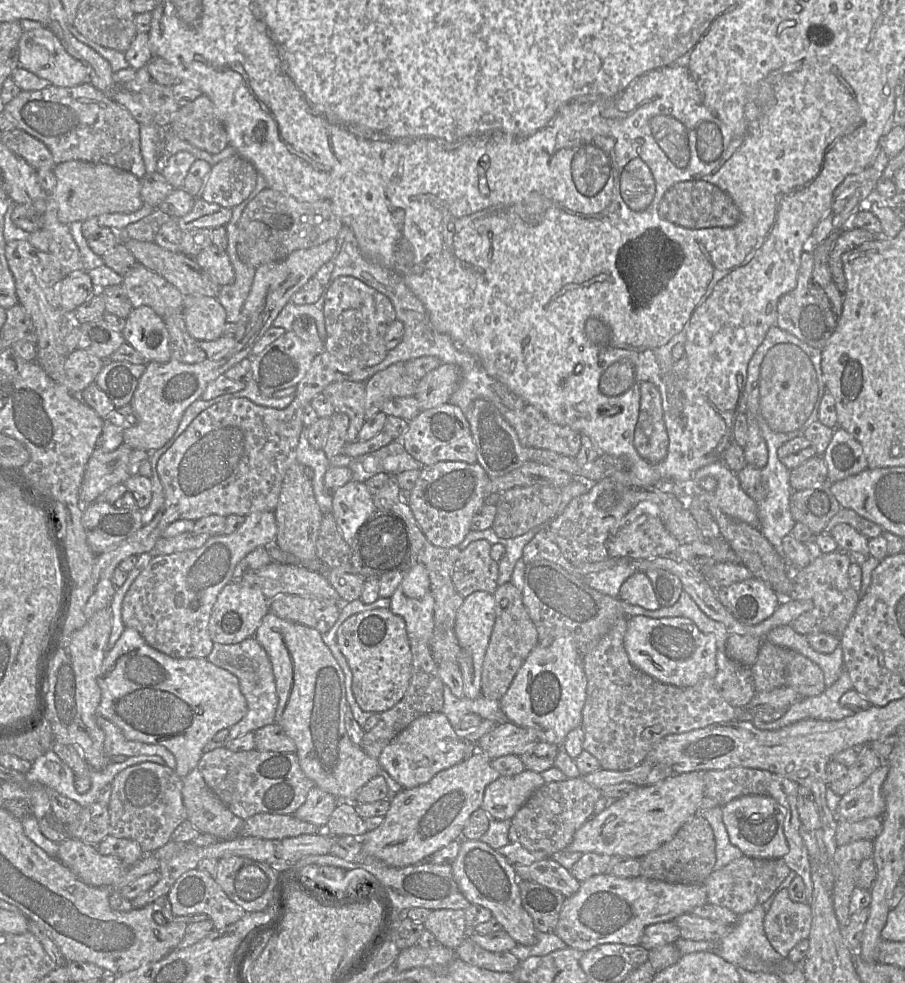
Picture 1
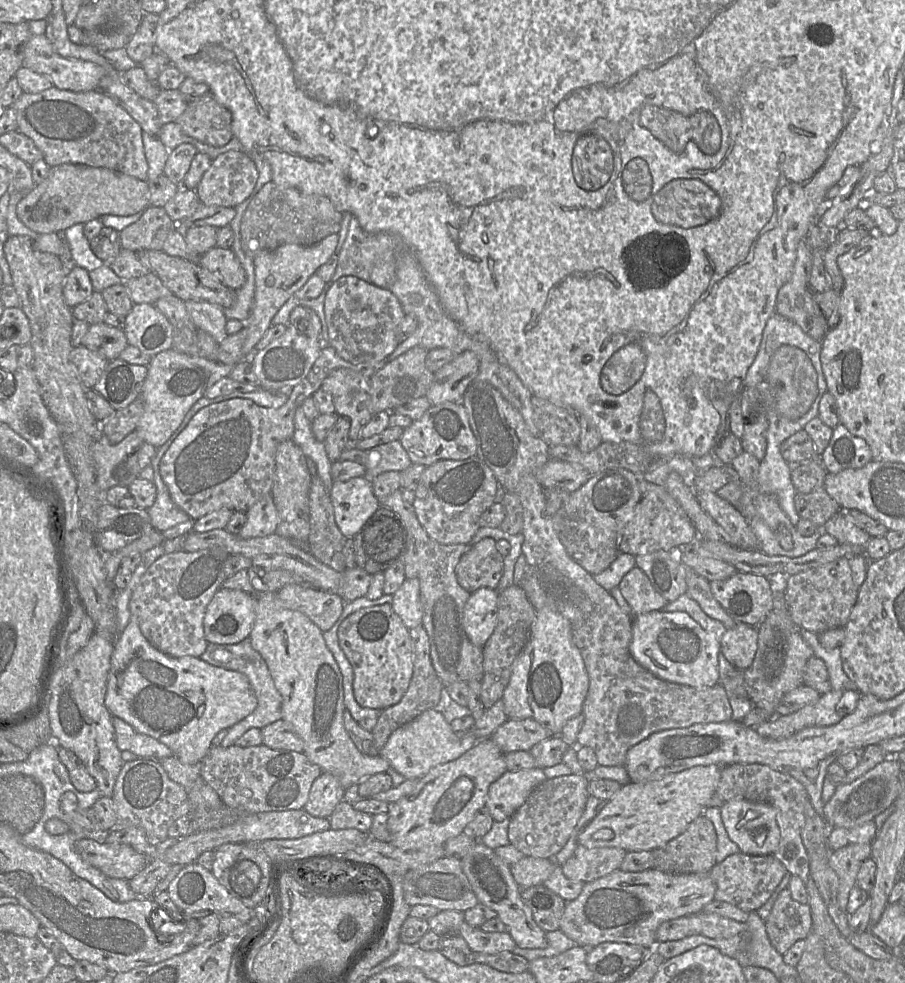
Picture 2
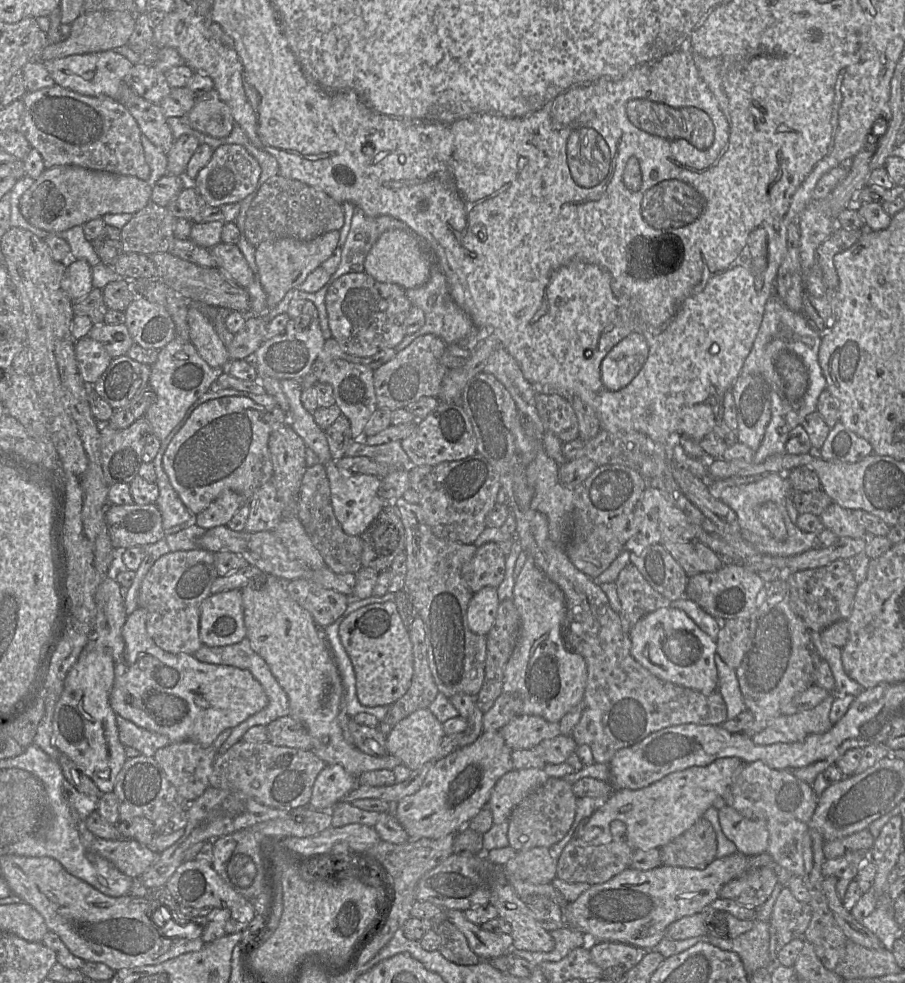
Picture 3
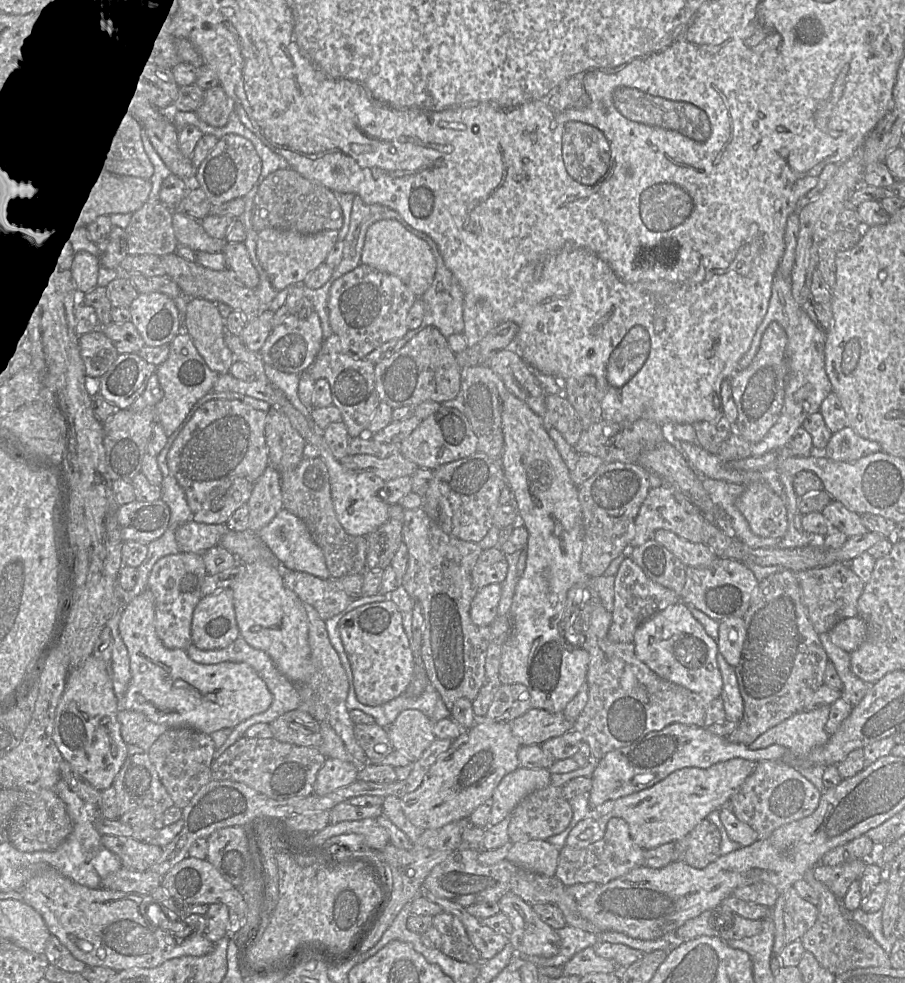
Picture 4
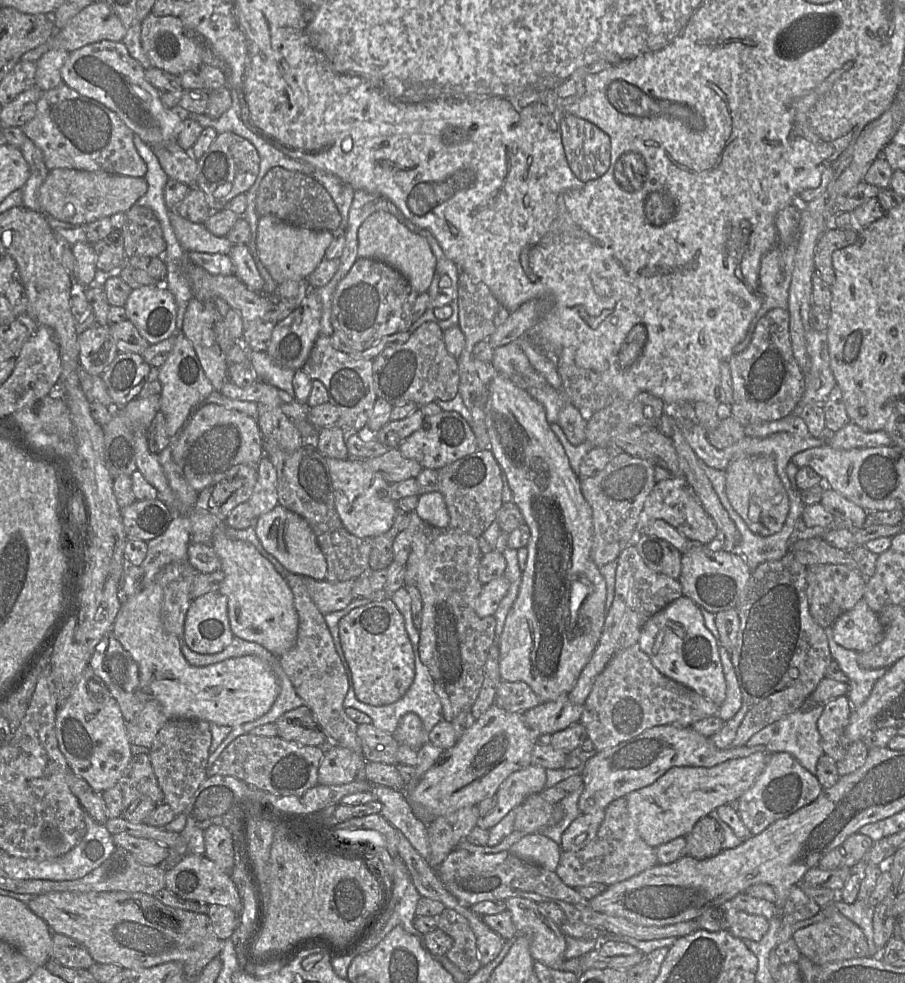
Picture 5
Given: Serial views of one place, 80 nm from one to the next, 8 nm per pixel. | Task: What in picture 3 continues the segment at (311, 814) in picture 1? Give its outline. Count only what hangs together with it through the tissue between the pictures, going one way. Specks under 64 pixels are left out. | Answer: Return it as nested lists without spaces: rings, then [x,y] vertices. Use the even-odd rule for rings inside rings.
[[[325,765],[313,783],[308,806],[318,811],[330,811],[334,805],[342,801],[355,786],[356,777],[347,773],[341,765]]]

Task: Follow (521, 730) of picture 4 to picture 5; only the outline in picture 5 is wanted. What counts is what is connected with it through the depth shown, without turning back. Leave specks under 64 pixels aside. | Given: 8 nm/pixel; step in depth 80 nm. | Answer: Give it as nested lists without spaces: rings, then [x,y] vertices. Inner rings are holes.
[[[565,694],[526,711],[523,721],[529,729],[540,736],[540,741],[545,741],[545,737],[579,722],[583,709],[584,704],[572,703],[568,694]]]

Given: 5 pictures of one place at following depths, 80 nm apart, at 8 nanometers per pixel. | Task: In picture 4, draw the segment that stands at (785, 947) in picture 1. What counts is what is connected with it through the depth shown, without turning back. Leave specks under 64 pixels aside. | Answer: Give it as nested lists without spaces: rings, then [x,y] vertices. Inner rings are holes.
[[[792,886],[786,893],[783,909],[785,945],[800,940],[815,924],[817,917],[817,906],[801,898]]]

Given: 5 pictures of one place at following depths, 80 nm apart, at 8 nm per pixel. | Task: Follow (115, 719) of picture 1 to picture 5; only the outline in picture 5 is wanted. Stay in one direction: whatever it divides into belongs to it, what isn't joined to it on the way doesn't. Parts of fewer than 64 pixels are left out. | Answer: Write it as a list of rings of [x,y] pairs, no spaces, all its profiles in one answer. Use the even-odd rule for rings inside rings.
[[[152,583],[138,594],[123,598],[111,628],[115,638],[138,665],[139,684],[135,690],[136,698],[141,702],[158,701],[167,719],[197,719],[231,728],[266,714],[279,694],[277,679],[269,667],[253,655],[230,658],[205,667],[190,665],[181,652],[182,641],[176,635],[168,633],[162,625],[162,603],[163,590],[158,583]]]

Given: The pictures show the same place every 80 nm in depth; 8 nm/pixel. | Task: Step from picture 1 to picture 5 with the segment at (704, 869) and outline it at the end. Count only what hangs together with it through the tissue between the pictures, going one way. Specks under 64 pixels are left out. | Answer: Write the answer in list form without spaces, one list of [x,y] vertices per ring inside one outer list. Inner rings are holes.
[[[708,815],[695,824],[685,839],[686,855],[697,860],[716,856],[723,850],[723,830],[718,822]]]

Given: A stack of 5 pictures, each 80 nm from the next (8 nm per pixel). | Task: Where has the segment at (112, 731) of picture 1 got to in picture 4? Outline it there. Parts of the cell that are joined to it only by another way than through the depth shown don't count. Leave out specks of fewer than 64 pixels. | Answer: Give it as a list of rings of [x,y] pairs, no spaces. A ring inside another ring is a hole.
[[[131,710],[118,711],[121,736],[127,745],[134,745],[148,752],[153,743],[168,727],[157,724],[140,712]]]

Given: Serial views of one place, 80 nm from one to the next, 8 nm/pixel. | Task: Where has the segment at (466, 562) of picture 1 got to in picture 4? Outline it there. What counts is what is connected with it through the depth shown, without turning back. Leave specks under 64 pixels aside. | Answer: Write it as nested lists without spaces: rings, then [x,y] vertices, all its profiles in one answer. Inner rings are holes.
[[[500,547],[484,549],[472,569],[472,580],[477,588],[502,583],[507,575],[508,562]]]

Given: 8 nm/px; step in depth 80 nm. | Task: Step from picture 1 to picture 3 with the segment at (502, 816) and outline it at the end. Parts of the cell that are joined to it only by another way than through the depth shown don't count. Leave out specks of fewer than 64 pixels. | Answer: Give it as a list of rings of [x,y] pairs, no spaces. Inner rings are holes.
[[[539,768],[512,769],[500,777],[488,800],[493,824],[500,824],[508,819],[515,806],[548,778],[544,769]]]

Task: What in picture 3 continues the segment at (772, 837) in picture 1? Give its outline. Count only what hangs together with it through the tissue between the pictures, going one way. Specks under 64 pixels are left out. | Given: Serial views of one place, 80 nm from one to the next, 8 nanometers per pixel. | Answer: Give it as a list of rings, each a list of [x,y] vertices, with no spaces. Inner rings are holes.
[[[726,805],[719,810],[719,822],[723,833],[728,840],[736,845],[739,853],[746,856],[755,856],[767,852],[769,845],[769,831],[765,820],[749,819],[739,813],[736,809]]]

